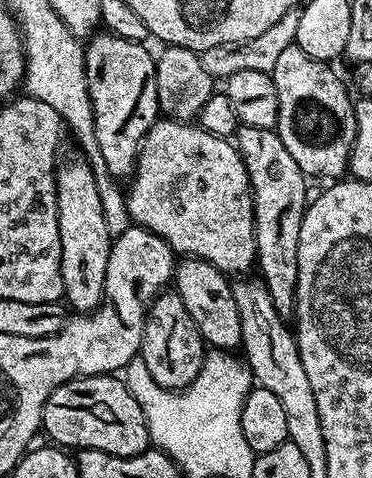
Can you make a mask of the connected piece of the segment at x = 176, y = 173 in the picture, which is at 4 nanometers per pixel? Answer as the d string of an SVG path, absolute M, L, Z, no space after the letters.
M157 119L140 144L130 183L128 212L133 225L158 234L173 252L210 262L229 277L253 271L256 227L252 184L231 139L210 134L192 122Z

